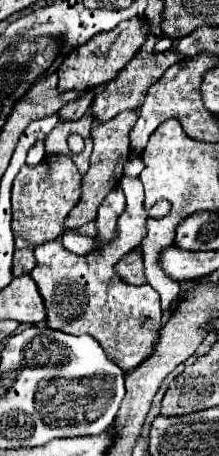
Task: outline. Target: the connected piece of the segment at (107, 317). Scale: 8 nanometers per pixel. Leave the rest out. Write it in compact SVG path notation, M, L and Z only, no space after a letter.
M125 175L121 179L121 189L127 197L127 209L119 217L119 235L115 243L103 247L103 251L95 251L93 255L83 257L67 251L59 239L43 243L35 247L37 265L31 271L31 277L35 279L45 301L47 323L51 329L73 335L87 333L95 337L105 353L123 371L131 371L153 353L153 345L159 339L159 331L163 327L163 311L159 295L155 295L153 287L149 284L135 286L123 283L113 271L115 263L141 243L147 219L147 211L143 209L143 183Z

